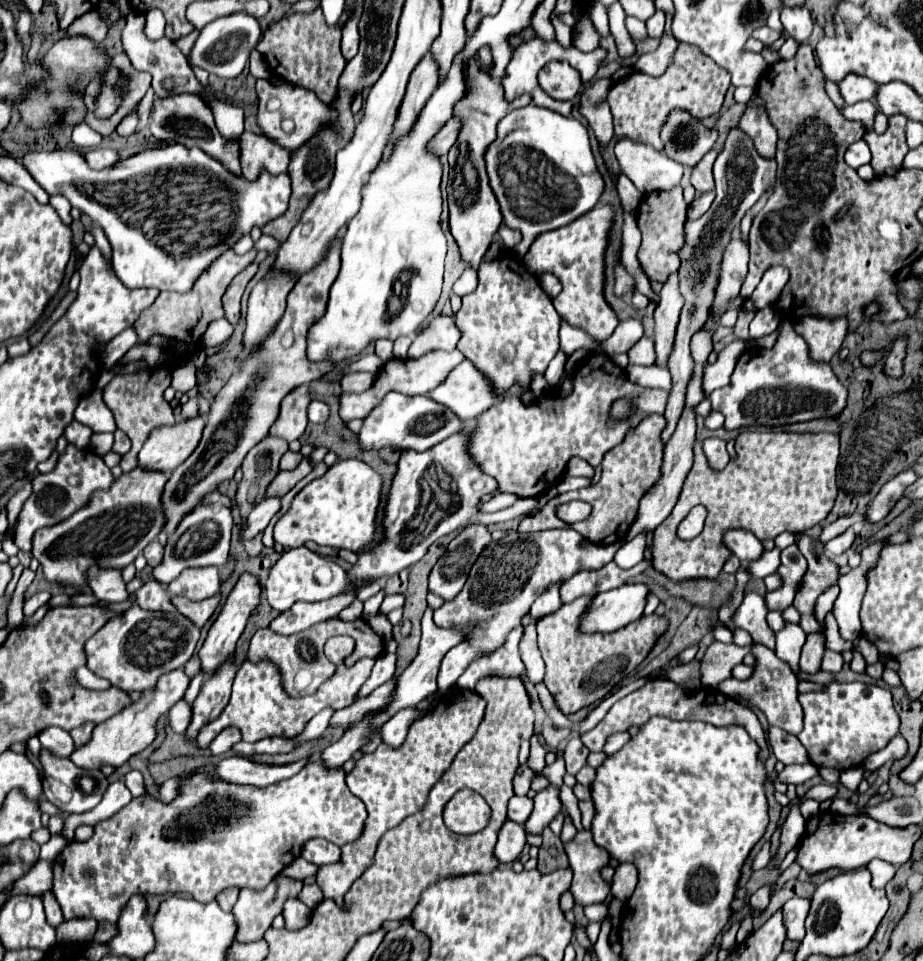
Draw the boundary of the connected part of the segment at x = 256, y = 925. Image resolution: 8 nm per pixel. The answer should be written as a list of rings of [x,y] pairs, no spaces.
[[[276,876],[266,888],[260,892],[252,888],[242,888],[238,902],[232,910],[238,922],[236,940],[240,942],[256,942],[270,928],[276,914],[282,912],[282,904],[288,898],[298,898],[302,890],[302,882],[292,880],[288,876]]]

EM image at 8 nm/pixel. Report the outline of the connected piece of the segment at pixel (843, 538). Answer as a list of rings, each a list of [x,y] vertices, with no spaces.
[[[848,528],[846,532],[842,532],[840,536],[832,538],[832,540],[826,544],[826,552],[830,552],[830,554],[838,556],[838,554],[846,552],[846,550],[852,546],[854,538],[856,538],[856,534],[854,534],[854,528]]]

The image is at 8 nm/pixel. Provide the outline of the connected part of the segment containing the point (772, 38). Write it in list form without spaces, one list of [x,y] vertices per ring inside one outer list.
[[[758,28],[752,36],[758,38],[758,40],[762,40],[764,44],[772,44],[772,42],[776,42],[780,38],[780,32],[774,32],[770,28]]]

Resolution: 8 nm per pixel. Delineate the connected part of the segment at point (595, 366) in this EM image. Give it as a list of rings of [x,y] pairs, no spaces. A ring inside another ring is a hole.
[[[592,354],[588,356],[588,360],[580,366],[580,370],[574,376],[574,390],[568,398],[558,396],[558,390],[552,388],[550,394],[536,398],[532,404],[522,404],[522,400],[518,396],[508,396],[504,398],[500,404],[488,408],[486,412],[482,412],[472,428],[470,428],[470,444],[468,444],[468,454],[472,456],[472,460],[476,460],[476,466],[490,474],[496,476],[500,490],[498,492],[512,492],[520,498],[528,498],[528,496],[538,496],[542,492],[546,492],[548,488],[552,488],[554,484],[558,484],[564,476],[566,464],[572,456],[580,456],[584,460],[588,460],[592,466],[598,466],[602,462],[602,456],[614,448],[616,444],[620,444],[620,440],[624,440],[626,432],[630,426],[636,426],[638,420],[642,420],[648,412],[656,412],[656,414],[664,414],[664,406],[666,406],[668,394],[664,390],[656,390],[656,388],[642,388],[638,384],[632,384],[626,376],[626,372],[614,364],[614,360],[606,354]],[[616,398],[626,398],[626,400],[634,400],[634,404],[638,406],[638,414],[630,416],[624,422],[614,422],[610,418],[610,406]]]

